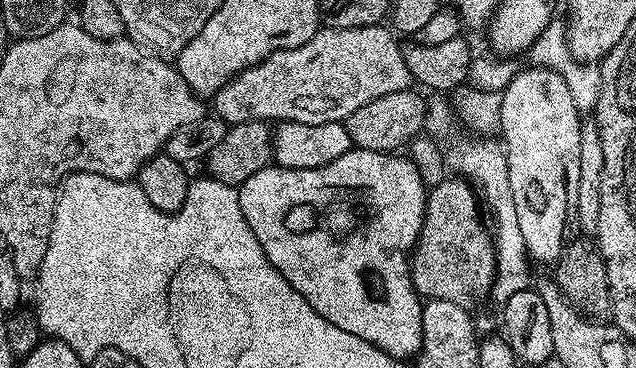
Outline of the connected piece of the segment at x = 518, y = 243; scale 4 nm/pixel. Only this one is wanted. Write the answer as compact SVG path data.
M432 93L426 98L426 109L425 109L425 125L423 130L427 133L428 137L436 137L432 143L435 152L438 155L446 155L448 163L459 169L459 176L471 179L471 182L477 187L480 192L481 198L485 203L485 206L489 209L492 208L494 215L495 227L492 227L494 232L495 240L495 255L497 257L497 272L494 275L493 289L491 291L491 300L495 300L498 305L506 303L509 297L512 297L515 293L524 292L531 288L532 283L530 279L532 277L530 273L530 266L532 266L529 258L529 252L524 245L524 237L521 236L520 221L517 220L515 195L512 193L511 181L508 178L508 167L505 148L501 145L499 140L492 137L477 137L470 134L461 124L456 117L450 100L447 96Z

